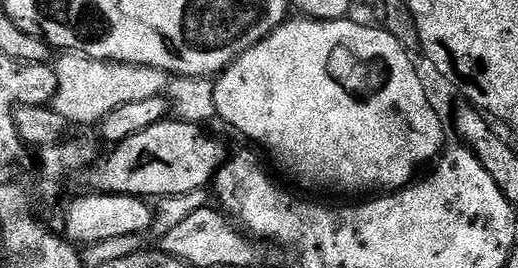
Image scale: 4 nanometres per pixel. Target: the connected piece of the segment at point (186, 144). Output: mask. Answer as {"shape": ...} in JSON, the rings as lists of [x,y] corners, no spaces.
{"shape":[[[168,118],[160,124],[135,132],[128,140],[120,140],[111,153],[90,165],[90,186],[96,193],[137,196],[187,196],[218,177],[225,163],[223,144],[214,140],[206,127]]]}

